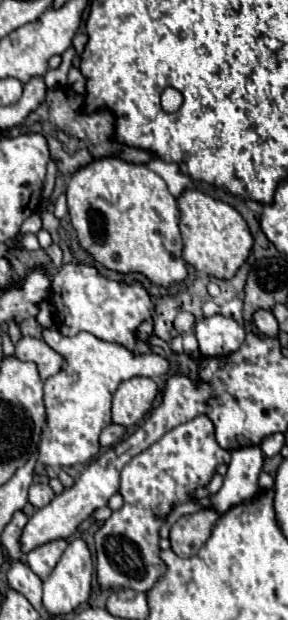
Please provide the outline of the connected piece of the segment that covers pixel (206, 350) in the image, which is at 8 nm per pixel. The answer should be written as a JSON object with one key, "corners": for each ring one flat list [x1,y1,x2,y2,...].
{"corners":[[210,316,202,318,194,326,194,334,200,344,202,356,228,356,236,352,244,340,244,328,234,318]]}

